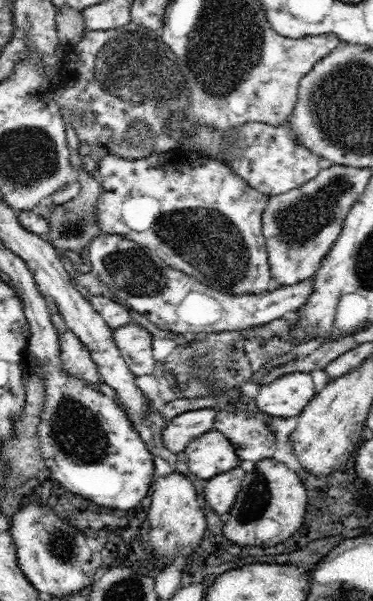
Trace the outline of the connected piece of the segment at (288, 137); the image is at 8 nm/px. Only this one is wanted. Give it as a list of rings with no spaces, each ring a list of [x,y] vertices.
[[[248,121],[235,128],[230,139],[234,141],[234,148],[229,148],[229,144],[221,132],[217,132],[209,126],[201,126],[192,135],[190,145],[194,149],[206,149],[210,155],[222,151],[226,155],[226,159],[230,161],[231,169],[239,177],[245,179],[250,187],[266,196],[282,195],[301,187],[320,172],[321,156],[313,154],[313,151],[303,146],[301,142],[297,142],[295,132],[288,121],[277,127],[258,121]]]

